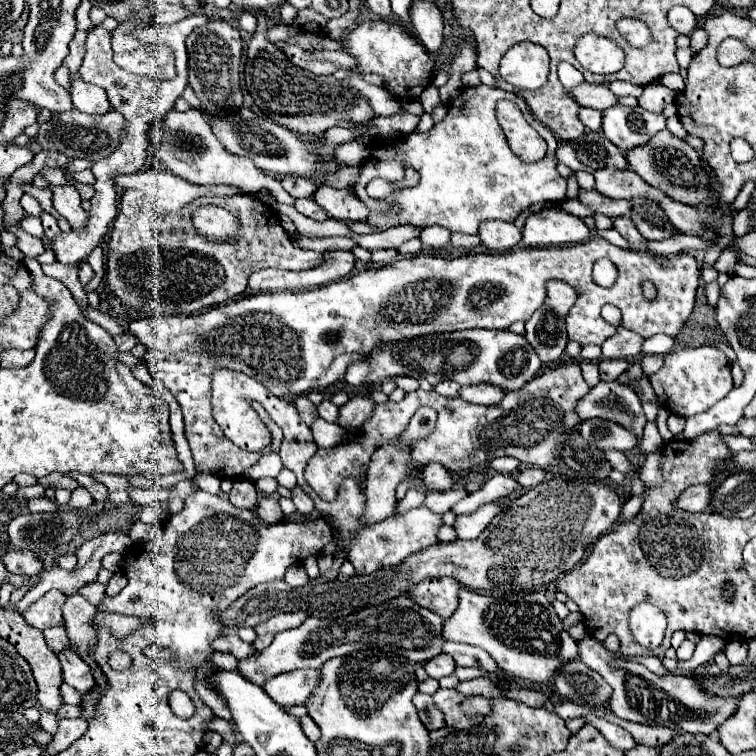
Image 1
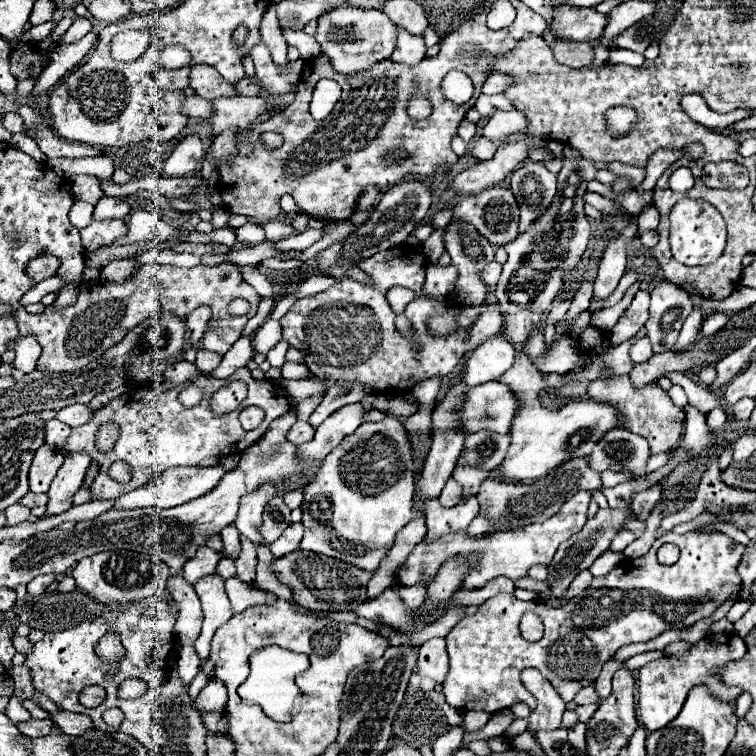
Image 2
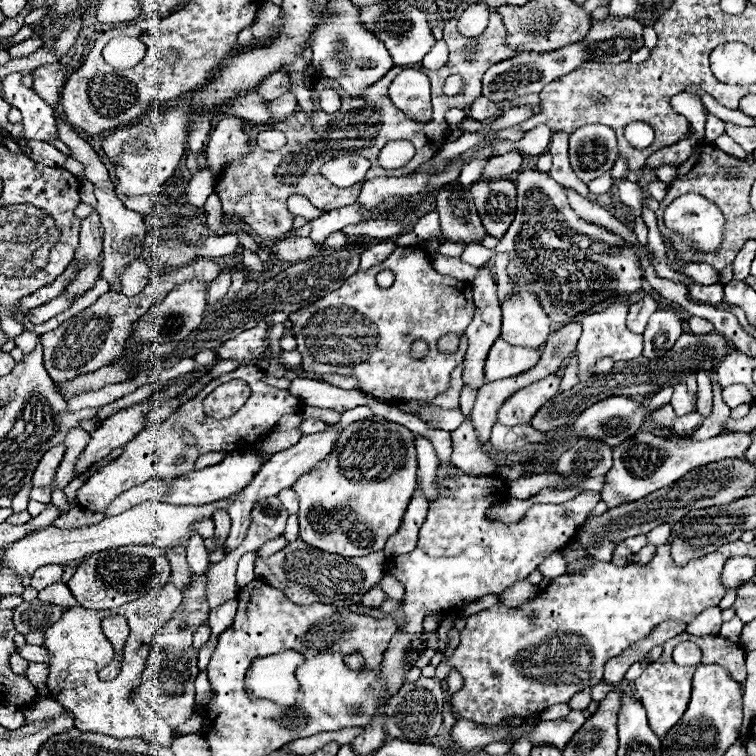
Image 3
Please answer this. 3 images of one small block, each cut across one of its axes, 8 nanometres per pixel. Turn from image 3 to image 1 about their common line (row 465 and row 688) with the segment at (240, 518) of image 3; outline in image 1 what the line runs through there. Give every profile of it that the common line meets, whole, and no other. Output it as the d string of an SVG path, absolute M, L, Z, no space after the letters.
M308 668L308 670L292 670L288 674L280 674L268 680L268 684L264 684L262 688L274 702L282 706L294 706L294 704L304 704L318 682L320 682L320 670Z

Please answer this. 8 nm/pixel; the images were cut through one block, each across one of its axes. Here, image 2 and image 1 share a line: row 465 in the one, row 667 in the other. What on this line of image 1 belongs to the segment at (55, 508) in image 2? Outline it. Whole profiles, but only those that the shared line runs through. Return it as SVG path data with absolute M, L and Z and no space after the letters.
M64 650L64 652L58 654L58 658L60 658L60 664L62 664L64 682L74 686L82 694L86 694L86 692L90 692L94 688L92 670L78 654L74 654L72 650Z

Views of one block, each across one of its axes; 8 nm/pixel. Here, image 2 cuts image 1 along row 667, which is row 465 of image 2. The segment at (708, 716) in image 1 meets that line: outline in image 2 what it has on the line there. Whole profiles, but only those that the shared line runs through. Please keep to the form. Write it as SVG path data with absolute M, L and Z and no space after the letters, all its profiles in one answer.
M612 428L596 442L588 464L592 470L632 470L634 474L644 474L648 458L648 442L644 438Z

